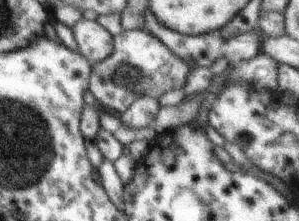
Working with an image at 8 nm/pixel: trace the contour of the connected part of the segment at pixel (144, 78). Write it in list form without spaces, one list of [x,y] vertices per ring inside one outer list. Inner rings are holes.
[[[147,29],[122,31],[114,36],[112,54],[91,65],[89,90],[97,98],[101,108],[108,108],[122,114],[126,112],[140,96],[148,95],[156,100],[170,90],[181,90],[186,86],[188,74],[194,70],[194,64],[180,60],[170,52],[170,48],[150,34]]]

